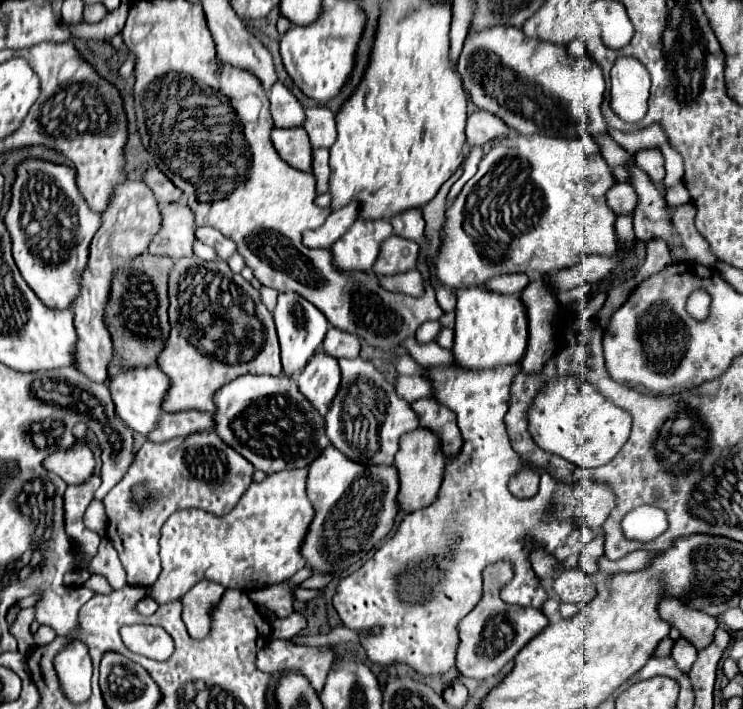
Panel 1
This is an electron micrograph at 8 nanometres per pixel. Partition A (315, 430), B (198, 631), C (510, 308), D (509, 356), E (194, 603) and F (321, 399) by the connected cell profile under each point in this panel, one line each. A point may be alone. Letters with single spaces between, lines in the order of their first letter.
A
B E
C D
F

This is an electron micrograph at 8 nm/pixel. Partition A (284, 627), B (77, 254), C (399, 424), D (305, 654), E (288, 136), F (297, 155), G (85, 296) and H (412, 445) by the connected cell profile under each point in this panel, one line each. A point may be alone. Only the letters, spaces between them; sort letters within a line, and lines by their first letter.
A
B
C
D
E F
G
H

